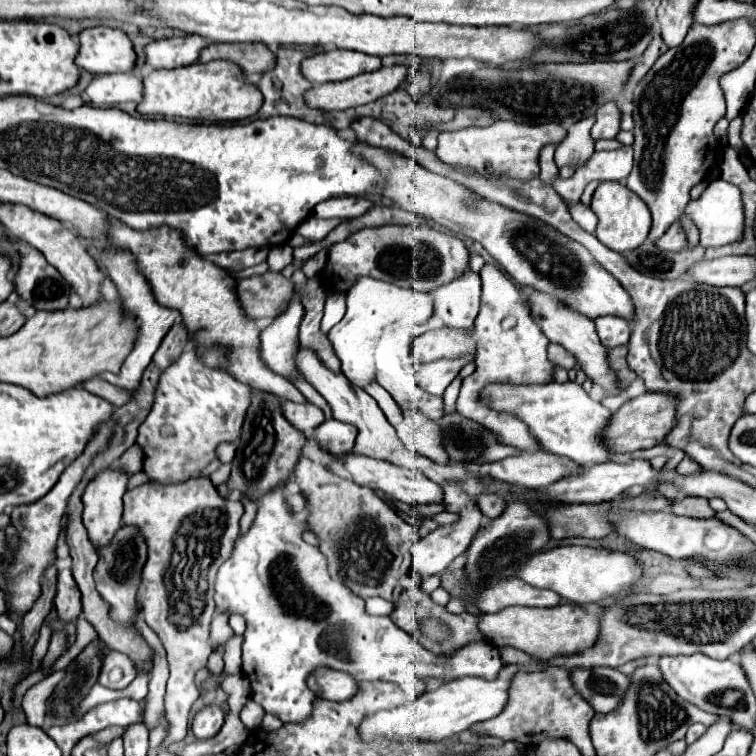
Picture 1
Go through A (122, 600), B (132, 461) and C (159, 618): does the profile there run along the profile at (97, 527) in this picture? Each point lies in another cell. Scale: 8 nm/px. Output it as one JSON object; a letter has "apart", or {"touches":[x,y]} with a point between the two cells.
{"A":{"touches":[112,538]},"B":{"touches":[122,470]},"C":{"touches":[122,507]}}

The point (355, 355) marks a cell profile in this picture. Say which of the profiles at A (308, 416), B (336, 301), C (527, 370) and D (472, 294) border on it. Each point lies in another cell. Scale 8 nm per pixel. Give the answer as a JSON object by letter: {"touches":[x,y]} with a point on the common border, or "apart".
{"A":"apart","B":{"touches":[343,316]},"C":{"touches":[412,348]},"D":{"touches":[431,314]}}

